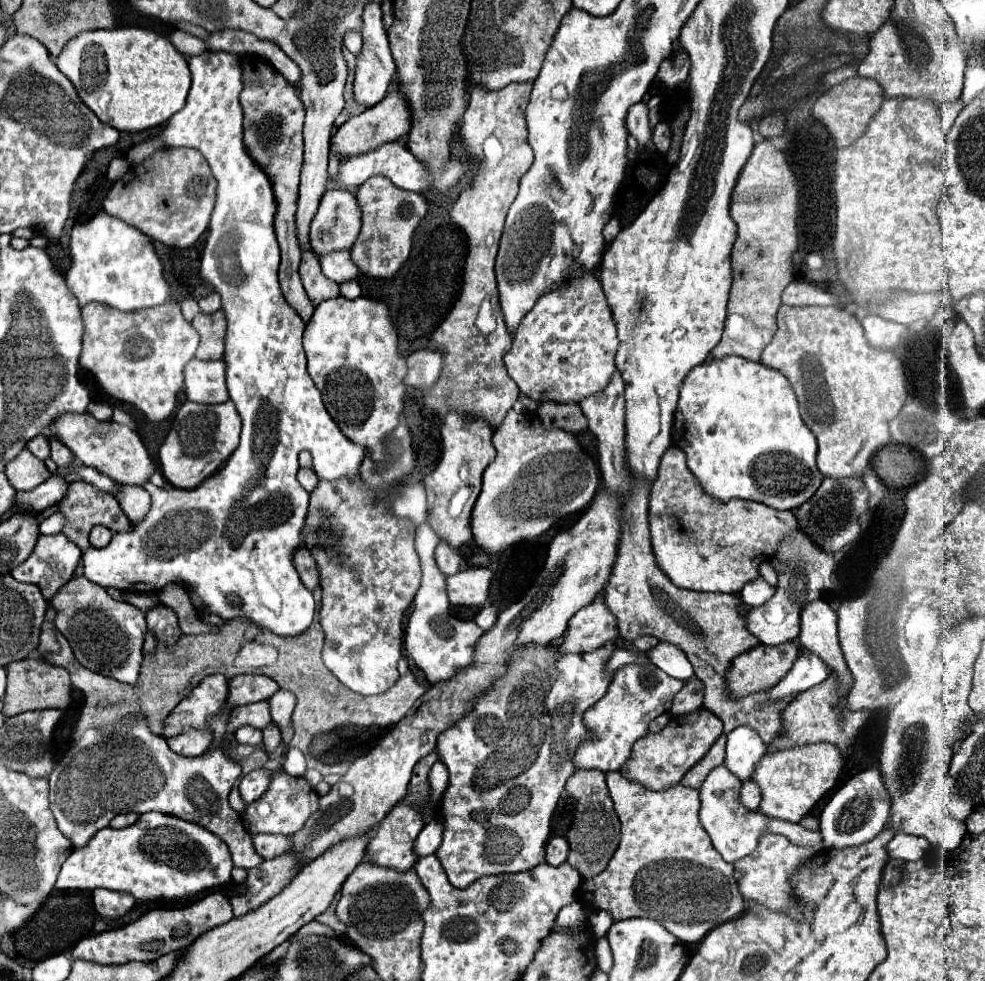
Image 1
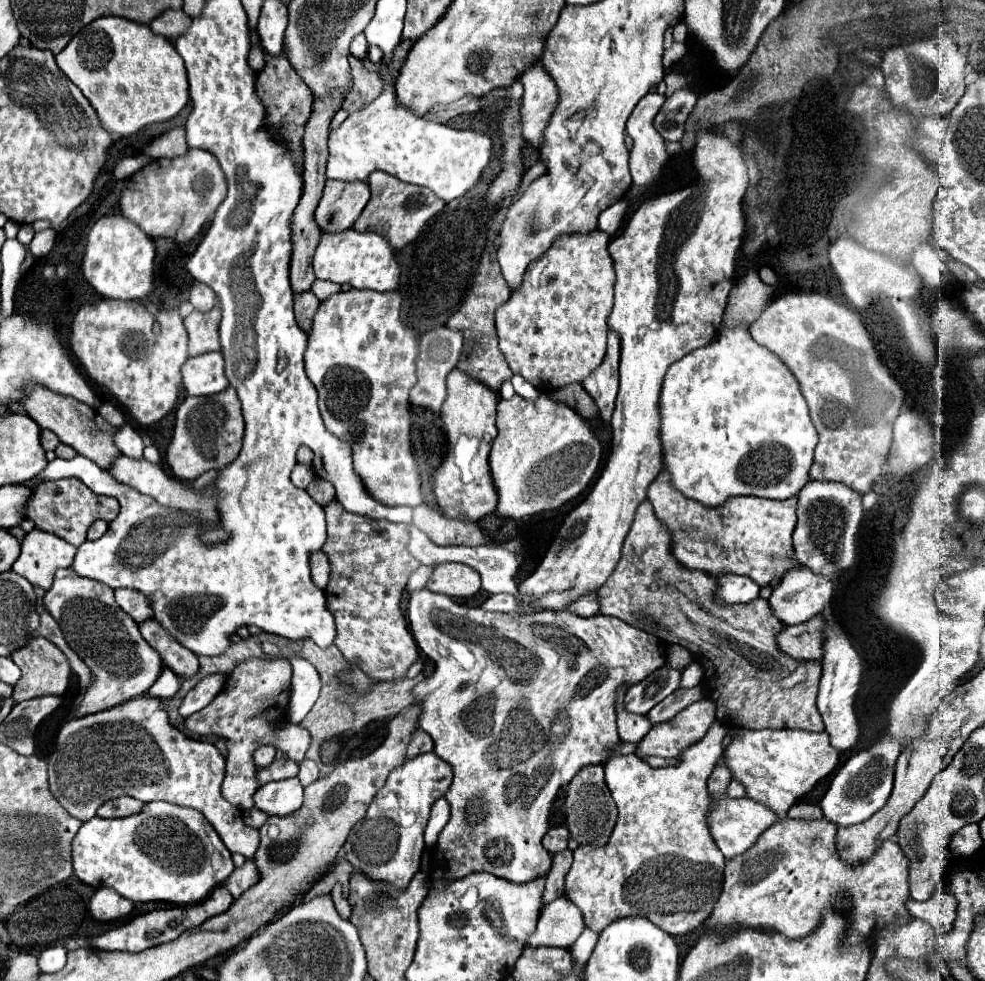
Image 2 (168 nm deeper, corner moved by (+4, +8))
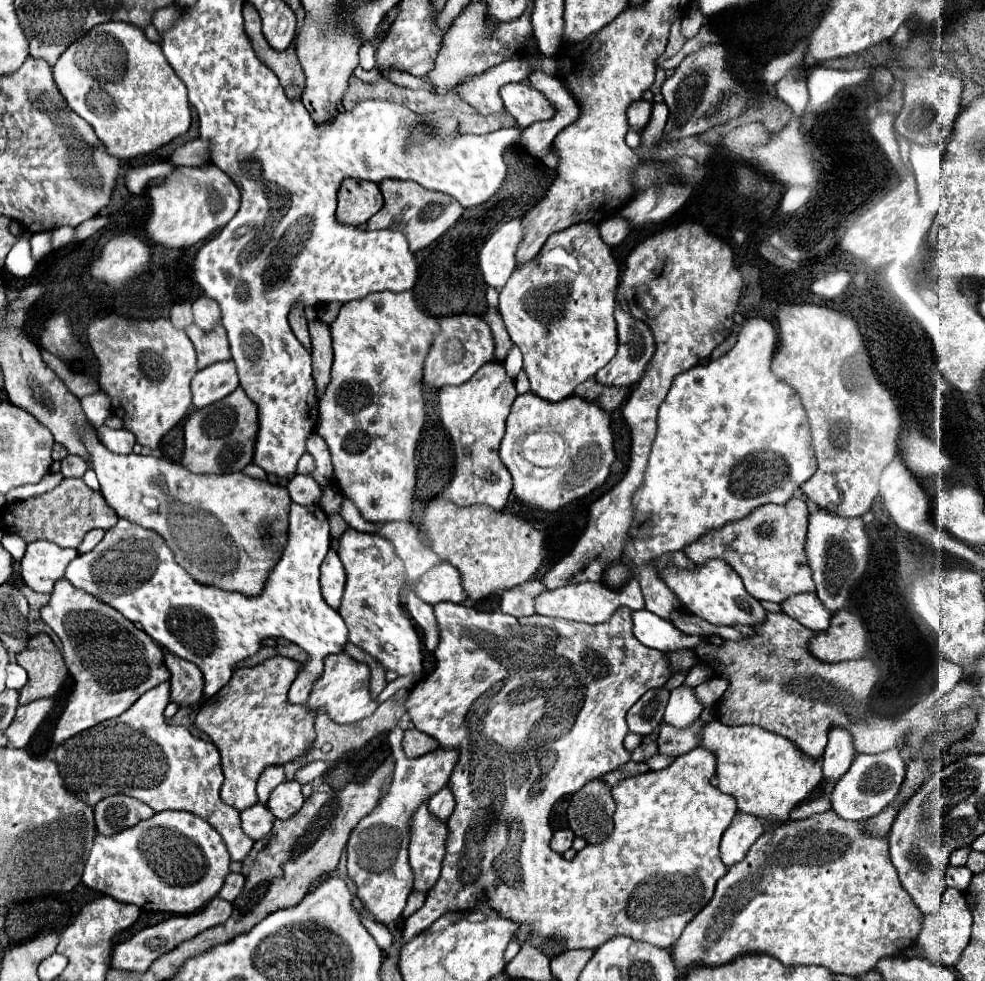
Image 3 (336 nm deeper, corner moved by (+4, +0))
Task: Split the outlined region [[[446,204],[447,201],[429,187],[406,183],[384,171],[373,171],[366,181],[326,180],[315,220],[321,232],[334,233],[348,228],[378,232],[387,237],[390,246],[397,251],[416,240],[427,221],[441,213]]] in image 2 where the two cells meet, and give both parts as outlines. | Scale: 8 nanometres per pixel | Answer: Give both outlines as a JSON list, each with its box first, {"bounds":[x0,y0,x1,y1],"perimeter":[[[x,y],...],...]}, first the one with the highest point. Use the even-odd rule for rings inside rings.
[{"bounds":[353,171,447,251],"perimeter":[[[373,171],[366,181],[371,189],[371,198],[358,220],[354,222],[353,229],[382,234],[383,237],[387,237],[395,251],[402,250],[405,245],[416,240],[427,221],[441,213],[447,204],[446,200],[438,197],[429,187],[406,183],[384,171]]]},{"bounds":[315,180,371,232],"perimeter":[[[326,180],[315,211],[316,224],[321,232],[353,228],[370,198],[371,189],[365,180]]]}]

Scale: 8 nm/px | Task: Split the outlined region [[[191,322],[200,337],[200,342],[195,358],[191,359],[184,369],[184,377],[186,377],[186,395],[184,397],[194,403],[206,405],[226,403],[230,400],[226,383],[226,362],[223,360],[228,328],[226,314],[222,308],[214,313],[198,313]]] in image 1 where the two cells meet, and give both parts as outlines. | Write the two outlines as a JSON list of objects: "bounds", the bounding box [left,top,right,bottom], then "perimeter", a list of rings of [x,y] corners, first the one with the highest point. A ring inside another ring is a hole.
[{"bounds":[192,309,228,360],"perimeter":[[[223,309],[214,313],[198,313],[192,326],[200,337],[195,358],[201,360],[220,360],[225,353],[225,338],[228,328]]]},{"bounds":[184,359,230,405],"perimeter":[[[191,359],[184,369],[185,399],[194,403],[215,405],[230,400],[226,383],[226,362]]]}]

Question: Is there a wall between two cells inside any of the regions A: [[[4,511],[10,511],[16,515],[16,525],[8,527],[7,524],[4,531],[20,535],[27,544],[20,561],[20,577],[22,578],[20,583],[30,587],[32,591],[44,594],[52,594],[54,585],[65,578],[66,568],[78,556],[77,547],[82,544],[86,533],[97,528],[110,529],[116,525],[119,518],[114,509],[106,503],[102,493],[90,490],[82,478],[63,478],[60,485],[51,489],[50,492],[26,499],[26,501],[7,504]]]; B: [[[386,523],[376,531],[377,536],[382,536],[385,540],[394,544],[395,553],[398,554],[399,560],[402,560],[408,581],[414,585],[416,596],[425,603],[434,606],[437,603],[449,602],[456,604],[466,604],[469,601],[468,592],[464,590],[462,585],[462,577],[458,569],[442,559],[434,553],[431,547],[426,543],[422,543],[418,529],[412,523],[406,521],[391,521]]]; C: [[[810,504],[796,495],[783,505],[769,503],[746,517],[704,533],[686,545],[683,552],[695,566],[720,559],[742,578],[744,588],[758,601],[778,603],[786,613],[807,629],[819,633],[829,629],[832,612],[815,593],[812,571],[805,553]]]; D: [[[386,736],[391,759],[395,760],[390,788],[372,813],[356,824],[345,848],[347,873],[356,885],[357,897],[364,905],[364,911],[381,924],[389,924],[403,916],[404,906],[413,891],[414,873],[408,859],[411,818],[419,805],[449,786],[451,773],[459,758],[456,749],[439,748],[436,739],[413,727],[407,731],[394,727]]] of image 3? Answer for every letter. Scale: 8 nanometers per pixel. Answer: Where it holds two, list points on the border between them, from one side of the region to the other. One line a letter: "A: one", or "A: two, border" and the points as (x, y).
A: two, border (27, 544), (34, 540), (45, 539), (60, 546), (76, 549)
B: two, border (442, 562), (424, 572), (413, 583)
C: two, border (814, 592), (800, 592), (788, 596), (778, 603)
D: two, border (403, 731), (402, 751), (409, 758), (415, 758), (439, 748)

